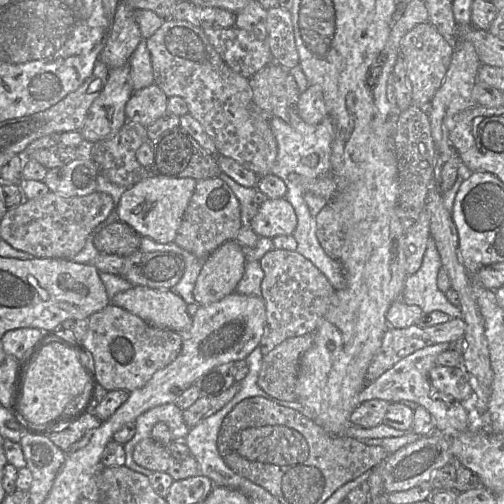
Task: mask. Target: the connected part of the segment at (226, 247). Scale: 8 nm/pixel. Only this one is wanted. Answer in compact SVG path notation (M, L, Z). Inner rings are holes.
M227 241L203 262L193 297L198 305L220 301L234 293L243 277L246 260L237 241Z

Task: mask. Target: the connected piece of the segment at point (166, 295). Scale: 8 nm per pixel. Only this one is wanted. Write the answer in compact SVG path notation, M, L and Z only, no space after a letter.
M133 286L114 295L110 303L124 308L155 327L175 332L189 330L193 322L193 317L187 312L188 305L171 289Z

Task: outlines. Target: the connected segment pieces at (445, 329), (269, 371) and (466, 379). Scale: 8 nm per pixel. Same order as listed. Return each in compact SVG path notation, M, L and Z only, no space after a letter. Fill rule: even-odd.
M460 318L430 327L412 325L407 328L388 328L382 344L372 359L365 376L365 385L379 378L397 362L417 350L438 343L450 343L464 337L466 324Z
M314 333L288 338L263 356L258 386L275 399L296 401L300 359L313 345L314 338Z
M435 365L429 371L431 393L446 402L464 401L471 396L475 378L463 365L448 367Z

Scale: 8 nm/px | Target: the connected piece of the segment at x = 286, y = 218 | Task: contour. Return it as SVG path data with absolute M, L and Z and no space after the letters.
M267 199L258 207L258 213L250 221L250 228L259 236L273 239L276 236L293 235L297 216L293 206L285 199Z

